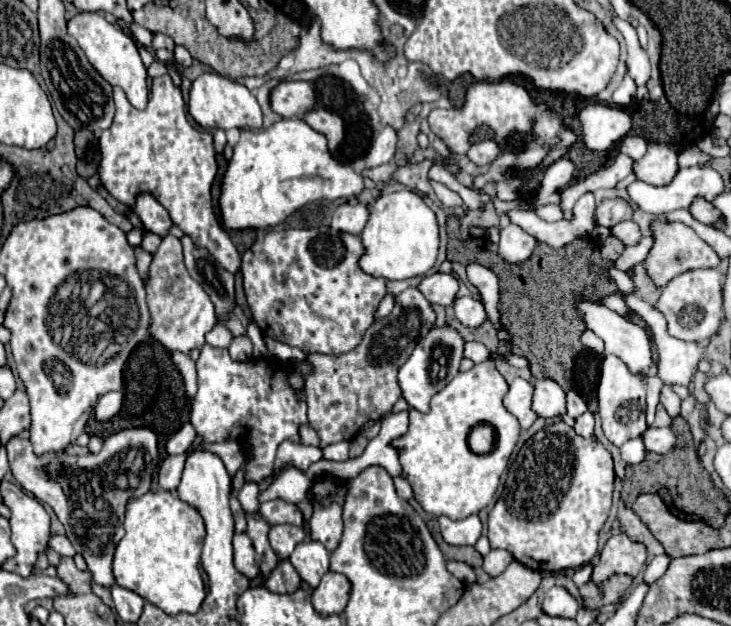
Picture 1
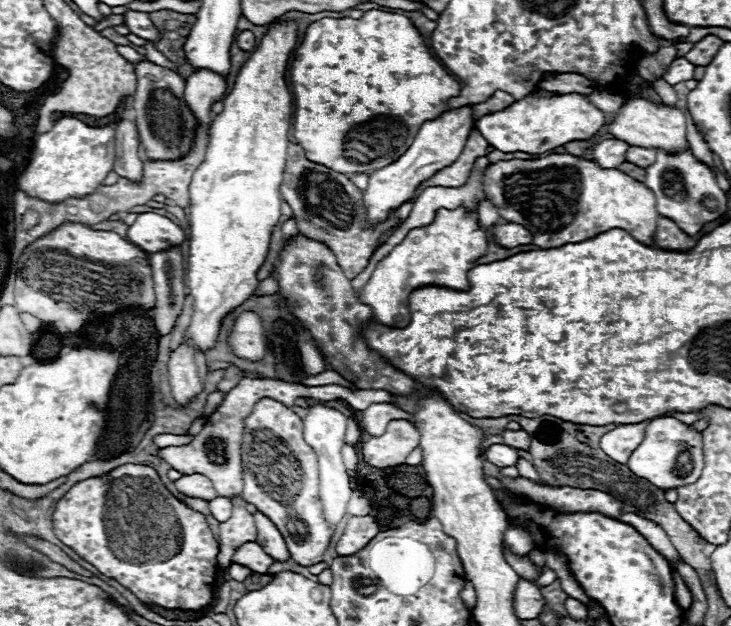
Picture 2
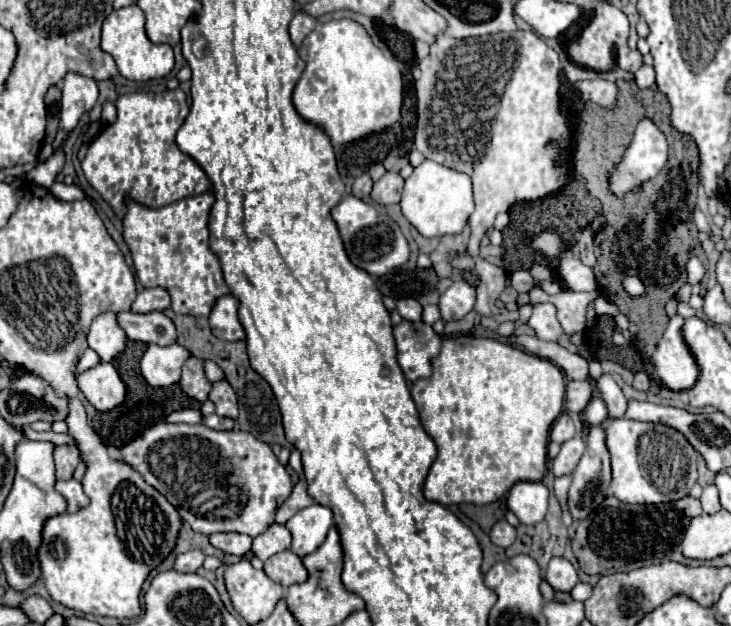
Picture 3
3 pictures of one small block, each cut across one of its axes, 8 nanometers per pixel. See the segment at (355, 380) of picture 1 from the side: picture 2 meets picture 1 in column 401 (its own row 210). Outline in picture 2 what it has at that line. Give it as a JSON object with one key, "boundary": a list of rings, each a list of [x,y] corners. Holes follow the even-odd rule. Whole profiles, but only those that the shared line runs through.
{"boundary":[[[288,142],[290,150],[286,156],[286,168],[284,178],[280,184],[282,198],[292,206],[294,216],[298,218],[298,230],[310,238],[318,238],[326,242],[332,252],[338,258],[338,264],[342,266],[346,278],[354,280],[366,266],[372,256],[372,252],[378,246],[380,236],[390,228],[398,226],[398,214],[396,210],[390,210],[390,218],[386,222],[380,222],[378,226],[366,228],[366,208],[362,202],[362,190],[356,188],[348,176],[338,174],[322,164],[314,164],[304,156],[304,150],[300,144]]]}

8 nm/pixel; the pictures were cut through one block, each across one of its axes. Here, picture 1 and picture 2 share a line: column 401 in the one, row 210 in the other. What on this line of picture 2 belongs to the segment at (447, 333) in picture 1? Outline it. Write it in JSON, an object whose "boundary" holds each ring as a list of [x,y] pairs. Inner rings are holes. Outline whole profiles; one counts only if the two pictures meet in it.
{"boundary":[[[470,106],[448,110],[448,112],[440,114],[436,120],[424,122],[422,128],[418,130],[418,136],[414,138],[412,146],[406,150],[406,154],[402,154],[402,158],[398,158],[390,166],[376,170],[370,176],[368,188],[364,190],[364,204],[366,204],[366,210],[368,210],[366,224],[386,220],[388,210],[398,208],[404,200],[412,198],[416,186],[422,180],[434,176],[438,170],[450,166],[450,164],[454,164],[456,158],[460,156],[460,152],[464,150],[472,128],[474,128],[474,118],[472,118]]]}

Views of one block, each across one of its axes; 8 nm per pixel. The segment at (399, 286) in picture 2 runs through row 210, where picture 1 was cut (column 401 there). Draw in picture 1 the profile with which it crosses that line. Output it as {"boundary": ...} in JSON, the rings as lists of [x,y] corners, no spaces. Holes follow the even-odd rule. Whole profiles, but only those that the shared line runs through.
{"boundary":[[[490,358],[482,364],[474,364],[468,372],[458,372],[458,376],[432,398],[426,414],[414,408],[408,410],[408,432],[394,442],[394,448],[400,452],[402,478],[408,480],[414,498],[430,516],[462,520],[478,514],[492,502],[520,434],[518,418],[502,406],[506,392],[508,384]],[[482,422],[496,428],[496,448],[488,454],[474,454],[466,440],[470,430]]]}

